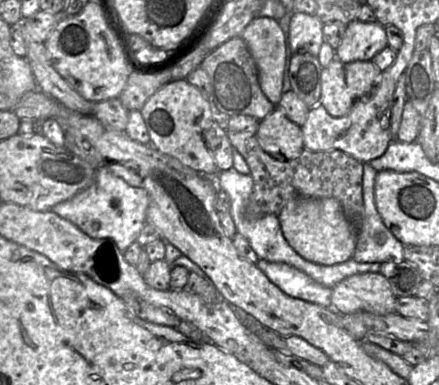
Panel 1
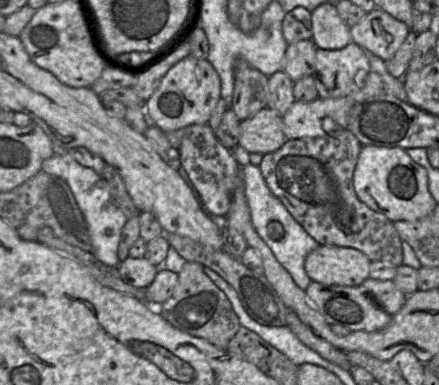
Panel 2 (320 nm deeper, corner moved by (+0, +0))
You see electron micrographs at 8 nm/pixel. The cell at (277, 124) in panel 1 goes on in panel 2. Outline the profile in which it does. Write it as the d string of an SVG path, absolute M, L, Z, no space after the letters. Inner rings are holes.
M265 107L239 125L239 146L249 153L266 154L282 147L286 141L282 116Z

